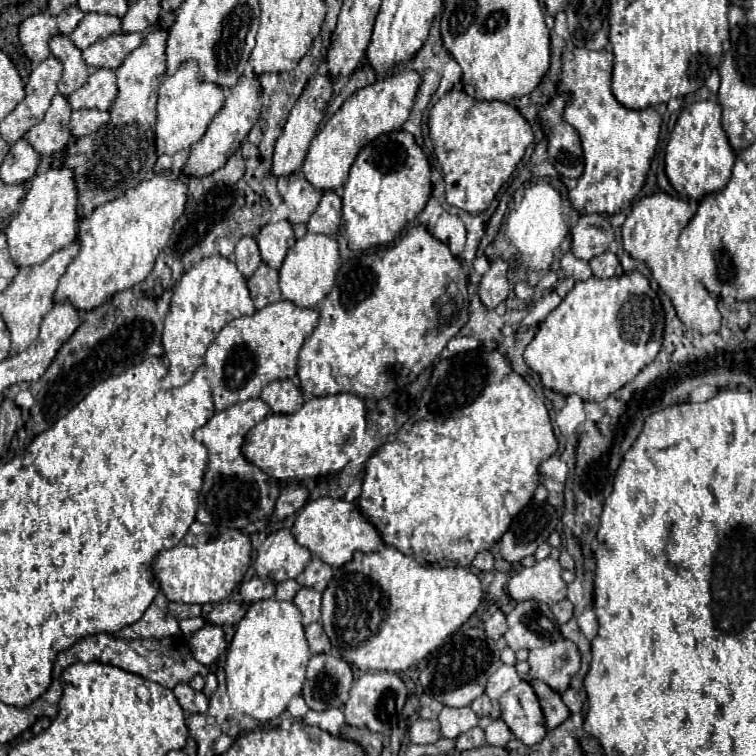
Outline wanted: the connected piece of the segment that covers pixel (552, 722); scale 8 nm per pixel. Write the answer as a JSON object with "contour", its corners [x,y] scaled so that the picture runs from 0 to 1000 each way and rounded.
{"contour":[[[705,901],[702,909],[713,922],[724,964],[734,964],[737,959],[742,959],[753,948],[753,938],[742,927],[742,919],[734,917],[729,909],[724,909],[718,901]]]}

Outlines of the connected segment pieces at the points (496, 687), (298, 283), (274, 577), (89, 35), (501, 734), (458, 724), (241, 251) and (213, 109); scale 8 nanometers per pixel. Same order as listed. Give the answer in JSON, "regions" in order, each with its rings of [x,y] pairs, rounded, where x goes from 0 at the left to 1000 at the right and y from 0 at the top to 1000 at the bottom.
{"regions":[[[[663,880],[663,882],[647,896],[642,919],[644,919],[652,930],[657,930],[657,925],[660,925],[671,911],[676,911],[679,906],[687,906],[687,901],[689,901],[689,896],[684,893],[681,882]]],[[[406,308],[401,316],[393,316],[393,321],[380,332],[380,340],[369,356],[372,393],[380,398],[388,398],[393,406],[409,406],[409,409],[419,406],[438,385],[448,348],[451,348],[448,329],[440,313]]],[[[369,700],[358,705],[340,729],[337,755],[343,763],[356,763],[364,771],[390,766],[409,745],[411,731],[390,716],[385,702]]],[[[115,17],[110,28],[99,36],[99,41],[91,46],[91,52],[104,62],[112,65],[123,60],[131,52],[139,52],[149,44],[160,41],[160,25],[149,20],[131,20],[131,17]]],[[[655,951],[649,954],[644,962],[642,962],[642,978],[644,978],[644,985],[652,985],[652,988],[668,988],[676,978],[676,967],[673,962],[668,959],[665,951]]],[[[586,935],[578,954],[583,959],[583,972],[589,978],[604,978],[610,970],[631,959],[631,946],[623,940],[623,935],[607,935],[607,938]]],[[[321,313],[313,321],[313,327],[311,327],[311,348],[313,348],[313,356],[319,358],[319,364],[324,369],[329,369],[337,361],[337,356],[345,351],[340,319],[335,313]]],[[[250,78],[239,83],[239,89],[229,99],[218,99],[210,112],[210,131],[208,131],[208,165],[205,165],[205,192],[210,202],[231,205],[239,197],[250,197],[261,189],[282,152],[295,142],[295,118],[276,107],[263,104],[263,86],[261,81]]]]}

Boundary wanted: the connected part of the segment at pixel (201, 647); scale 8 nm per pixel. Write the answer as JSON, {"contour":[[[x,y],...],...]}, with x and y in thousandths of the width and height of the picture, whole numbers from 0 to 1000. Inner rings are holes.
{"contour":[[[287,827],[266,829],[261,837],[255,837],[250,843],[250,853],[253,853],[255,869],[261,874],[266,874],[269,880],[279,880],[300,858],[298,840],[295,840],[292,829],[287,829]]]}

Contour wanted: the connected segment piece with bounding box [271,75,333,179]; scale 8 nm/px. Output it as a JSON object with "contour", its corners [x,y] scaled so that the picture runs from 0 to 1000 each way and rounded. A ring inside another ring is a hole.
{"contour":[[[417,99],[406,110],[401,126],[396,128],[396,134],[390,136],[390,142],[385,144],[385,149],[380,155],[380,163],[374,168],[372,181],[364,189],[361,218],[358,218],[358,231],[361,234],[366,234],[366,237],[369,234],[382,234],[382,231],[388,231],[388,229],[393,229],[398,224],[401,210],[403,210],[406,197],[409,197],[409,189],[417,181],[425,164],[425,157],[427,157],[427,149],[431,148],[438,120],[440,120],[440,107],[433,99]]]}

